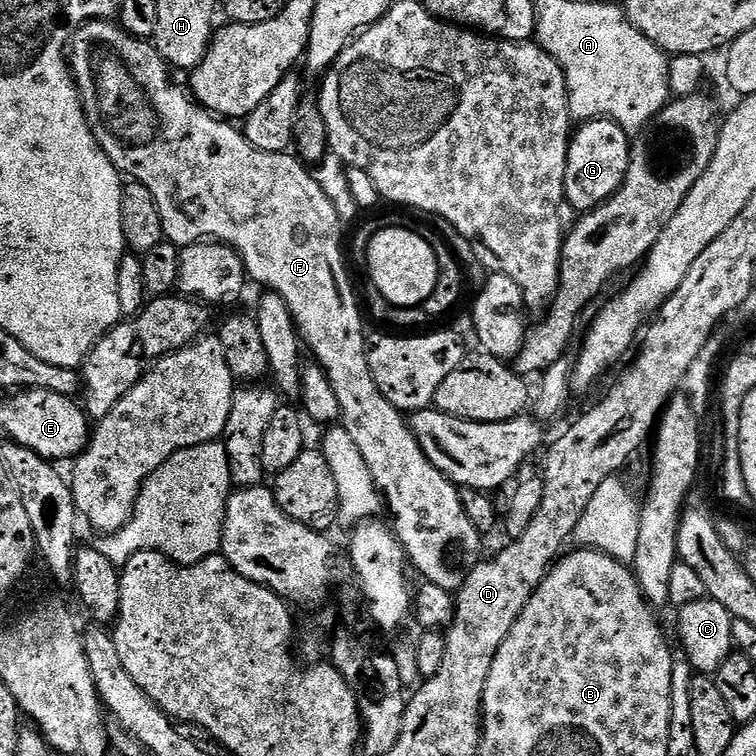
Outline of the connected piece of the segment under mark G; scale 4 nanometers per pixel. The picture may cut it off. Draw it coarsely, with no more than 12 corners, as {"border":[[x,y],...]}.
{"border":[[601,118],[568,145],[564,199],[587,214],[624,186],[630,134]]}

